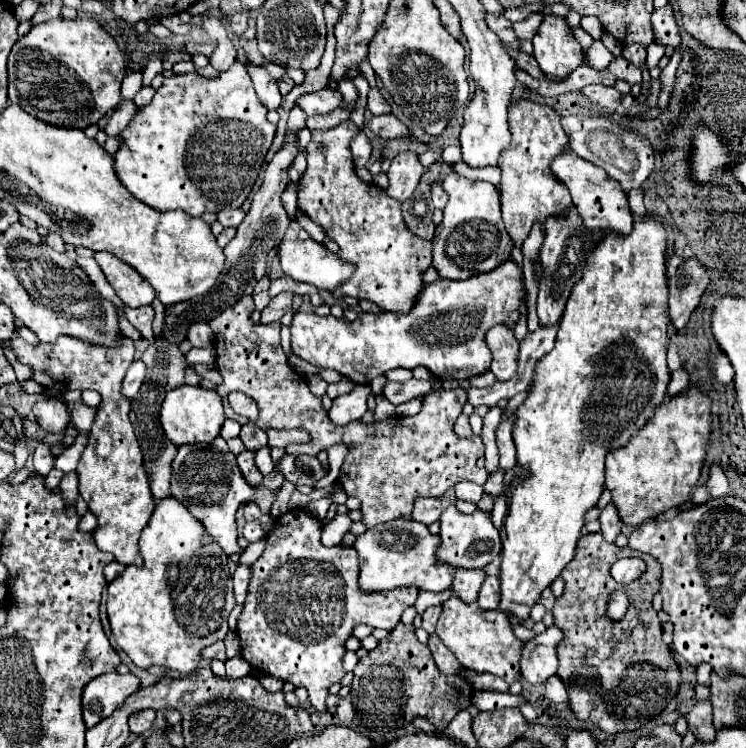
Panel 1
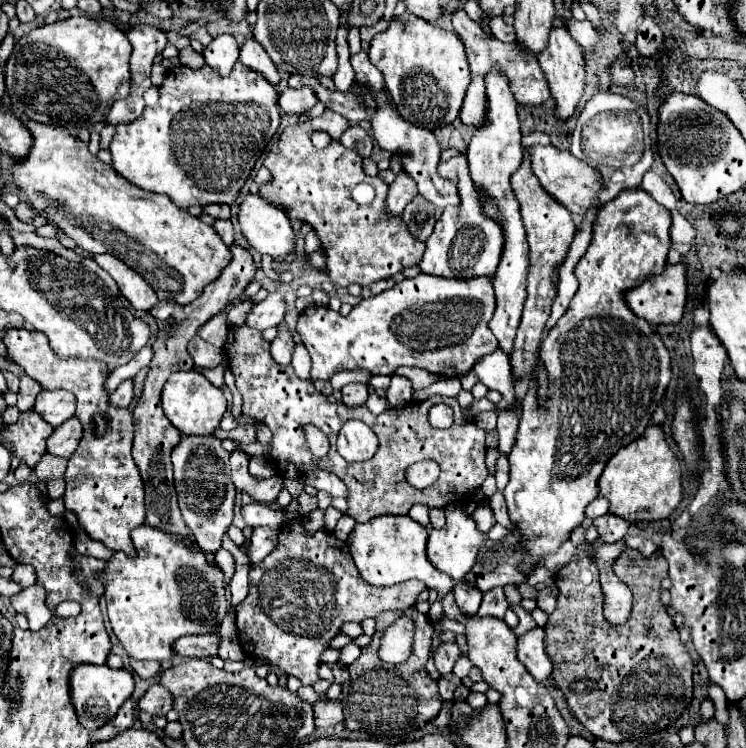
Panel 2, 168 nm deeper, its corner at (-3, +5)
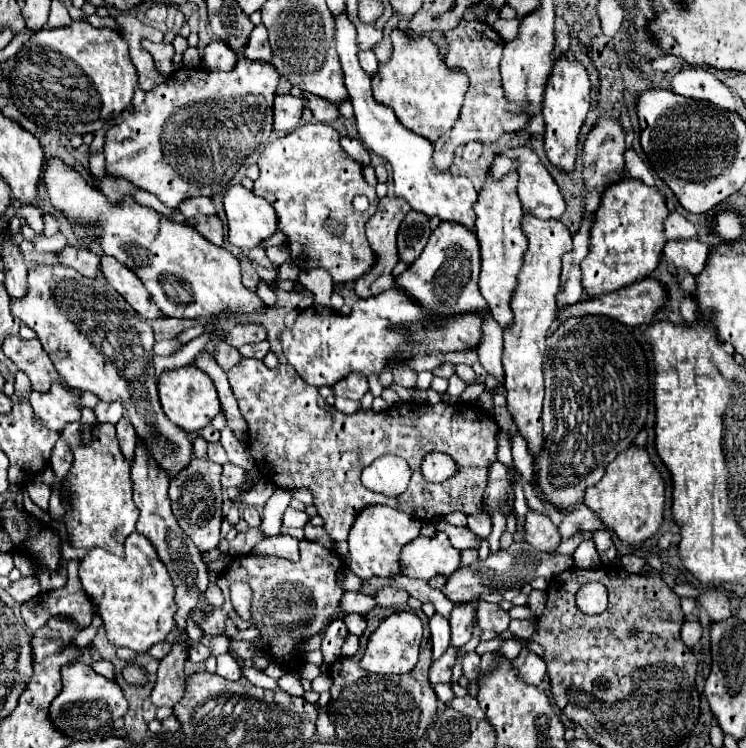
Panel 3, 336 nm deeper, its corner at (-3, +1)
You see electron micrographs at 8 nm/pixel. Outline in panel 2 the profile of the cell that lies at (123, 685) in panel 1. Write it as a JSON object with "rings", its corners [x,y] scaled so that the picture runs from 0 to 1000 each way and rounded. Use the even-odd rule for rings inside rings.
{"rings":[[[105,890],[97,904],[94,904],[94,922],[97,922],[97,939],[105,955],[107,968],[115,976],[129,976],[134,971],[139,971],[142,965],[147,965],[147,960],[153,960],[153,955],[158,952],[158,947],[164,944],[164,939],[169,933],[177,930],[180,925],[180,901],[169,893],[164,896],[150,896],[145,890]]]}

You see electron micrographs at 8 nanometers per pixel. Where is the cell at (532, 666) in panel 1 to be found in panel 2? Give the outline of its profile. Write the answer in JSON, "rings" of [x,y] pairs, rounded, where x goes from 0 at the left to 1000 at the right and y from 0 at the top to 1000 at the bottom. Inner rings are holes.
{"rings":[[[718,837],[716,842],[694,853],[694,882],[708,893],[708,898],[721,912],[729,912],[732,906],[737,906],[740,893],[743,893],[729,869],[729,848],[732,842]]]}

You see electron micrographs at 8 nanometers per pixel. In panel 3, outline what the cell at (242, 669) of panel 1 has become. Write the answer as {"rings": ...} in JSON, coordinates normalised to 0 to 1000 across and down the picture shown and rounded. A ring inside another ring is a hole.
{"rings":[[[308,874],[292,877],[292,896],[290,896],[290,901],[298,904],[298,906],[306,906],[306,909],[319,909],[324,904],[319,885]]]}

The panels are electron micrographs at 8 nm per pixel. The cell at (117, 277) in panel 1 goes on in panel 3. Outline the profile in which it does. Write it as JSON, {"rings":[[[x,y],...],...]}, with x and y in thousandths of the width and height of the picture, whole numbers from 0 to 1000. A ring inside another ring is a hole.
{"rings":[[[137,342],[134,358],[145,380],[185,417],[185,422],[193,428],[220,425],[220,420],[214,420],[212,409],[204,404],[198,388],[193,388],[193,380],[182,372],[182,366],[177,366],[177,361],[172,361],[172,356],[155,350],[150,342]]]}

